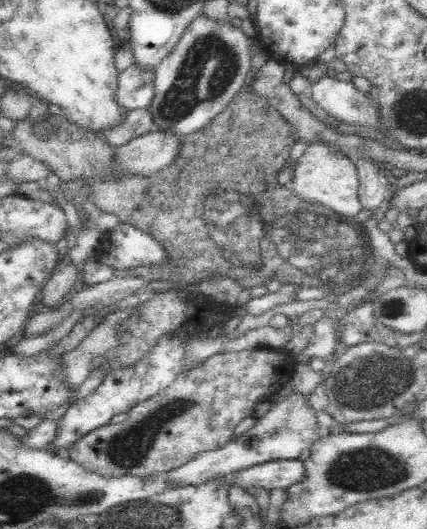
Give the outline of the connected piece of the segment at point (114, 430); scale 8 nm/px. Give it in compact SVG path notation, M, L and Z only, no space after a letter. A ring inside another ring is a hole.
M254 347L235 353L221 350L177 373L171 385L129 409L124 421L99 426L80 437L71 445L69 458L80 463L89 473L94 471L107 477L129 474L144 477L170 472L184 466L198 453L223 447L234 437L233 429L237 423L245 417L254 416L253 407L257 403L273 398L280 388L289 383L295 366L293 355L285 349Z

